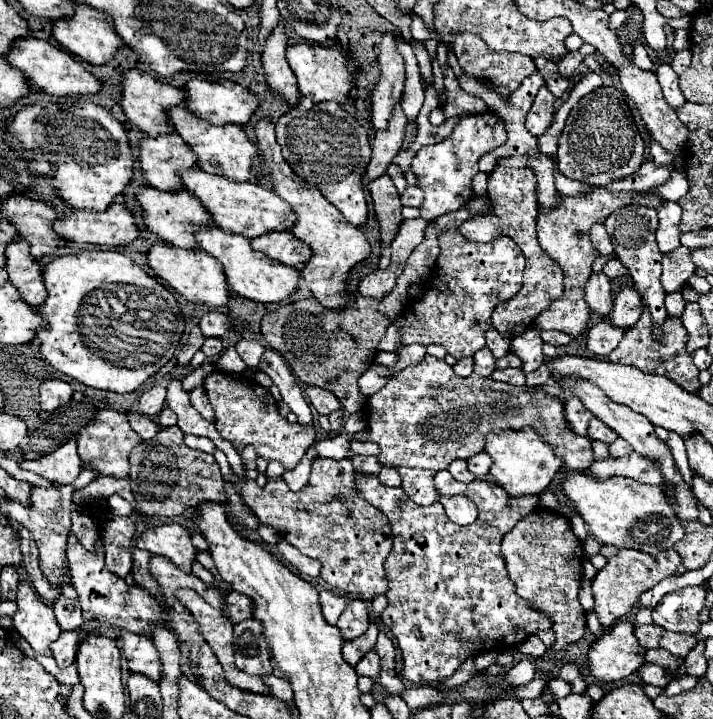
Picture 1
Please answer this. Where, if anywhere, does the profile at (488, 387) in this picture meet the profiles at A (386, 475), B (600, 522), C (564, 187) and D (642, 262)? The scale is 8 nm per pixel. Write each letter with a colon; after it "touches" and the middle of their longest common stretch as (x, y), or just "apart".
A: touches (397, 471)
B: touches (577, 472)
C: apart
D: apart

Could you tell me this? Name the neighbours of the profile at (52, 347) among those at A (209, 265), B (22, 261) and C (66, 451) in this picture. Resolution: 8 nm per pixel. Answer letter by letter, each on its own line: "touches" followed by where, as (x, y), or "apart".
A: touches (159, 278)
B: touches (45, 289)
C: apart

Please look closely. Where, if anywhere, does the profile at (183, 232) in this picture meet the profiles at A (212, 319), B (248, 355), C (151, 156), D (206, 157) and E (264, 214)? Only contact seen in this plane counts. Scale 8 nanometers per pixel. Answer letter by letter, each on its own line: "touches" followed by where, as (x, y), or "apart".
A: apart
B: apart
C: touches (165, 190)
D: apart
E: touches (202, 204)

